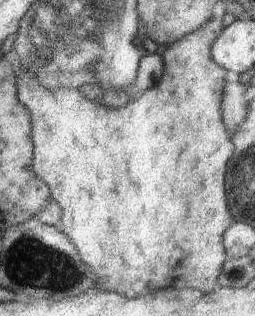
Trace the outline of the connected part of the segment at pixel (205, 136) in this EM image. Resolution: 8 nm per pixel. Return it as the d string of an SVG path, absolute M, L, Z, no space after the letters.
M209 19L209 23L203 23L197 31L183 37L183 41L175 41L163 55L165 55L165 73L161 79L149 87L143 95L129 101L123 109L107 109L105 105L97 105L91 99L87 99L80 88L57 88L50 90L39 83L35 76L23 73L17 78L18 100L29 109L31 121L33 121L33 145L35 145L35 157L33 157L33 171L39 179L43 179L51 191L51 197L61 205L63 217L63 231L77 247L81 259L91 267L91 271L97 275L99 287L111 291L111 277L113 277L113 291L135 297L137 293L143 293L143 285L149 287L195 287L203 293L209 293L215 287L215 281L221 273L221 267L225 263L225 249L223 249L223 233L233 223L231 213L225 203L225 191L223 191L223 179L227 171L227 163L233 155L233 143L229 139L229 133L221 121L221 97L223 97L223 85L225 85L225 69L219 67L211 59L211 45L223 31L223 23L219 19Z

